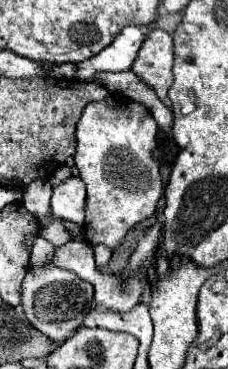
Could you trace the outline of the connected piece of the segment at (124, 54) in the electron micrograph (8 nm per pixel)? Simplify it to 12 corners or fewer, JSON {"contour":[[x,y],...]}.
{"contour":[[125,27],[93,59],[75,65],[83,83],[95,73],[129,71],[143,45],[141,27]]}

